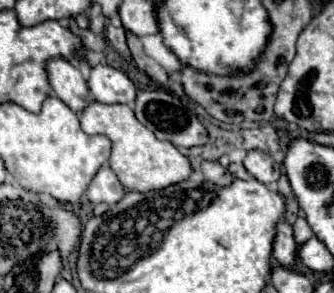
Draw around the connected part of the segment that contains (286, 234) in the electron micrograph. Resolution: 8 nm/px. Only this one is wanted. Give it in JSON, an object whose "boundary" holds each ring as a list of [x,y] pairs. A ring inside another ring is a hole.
{"boundary":[[[288,222],[278,224],[278,234],[274,240],[274,258],[284,266],[290,268],[294,266],[298,256],[298,244],[294,240],[294,230]]]}

